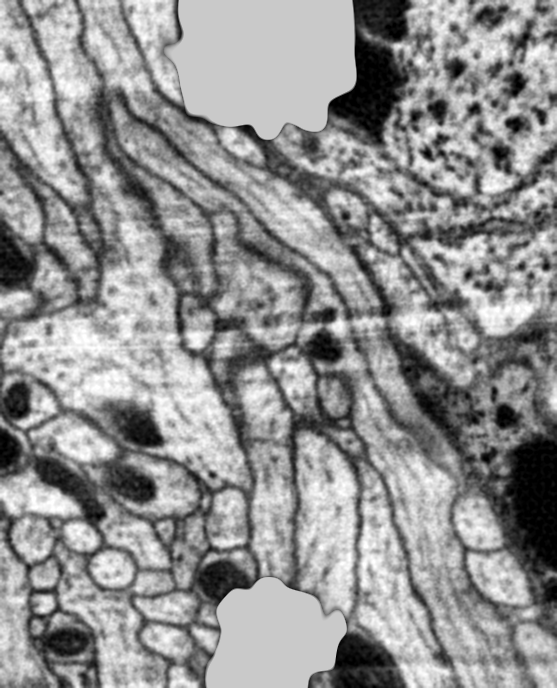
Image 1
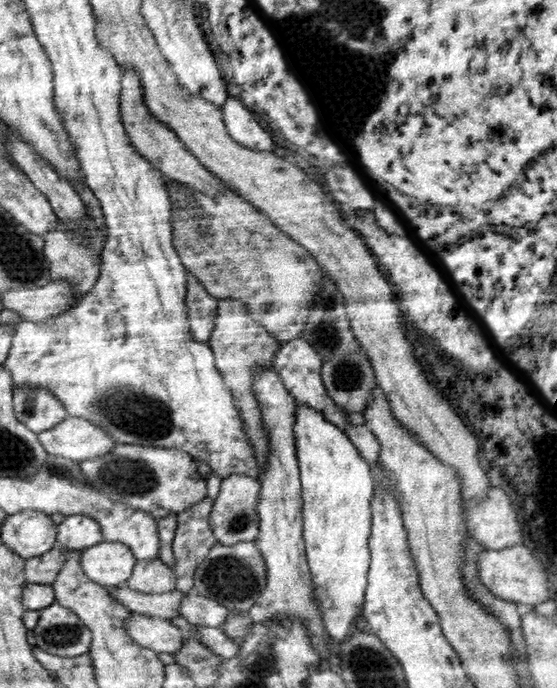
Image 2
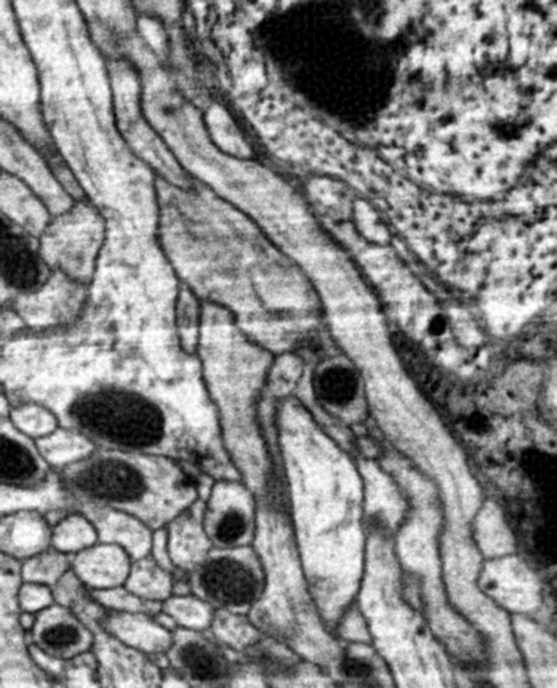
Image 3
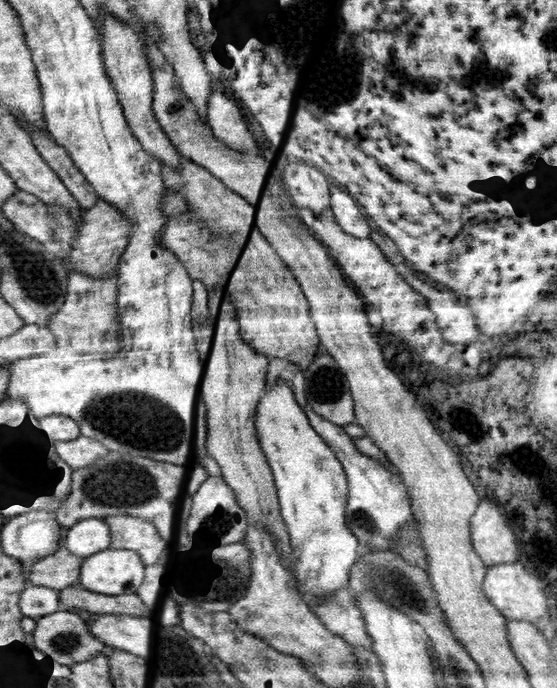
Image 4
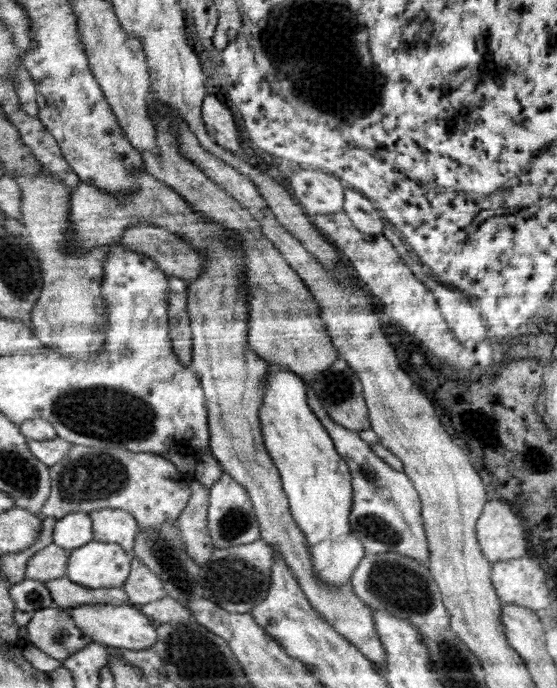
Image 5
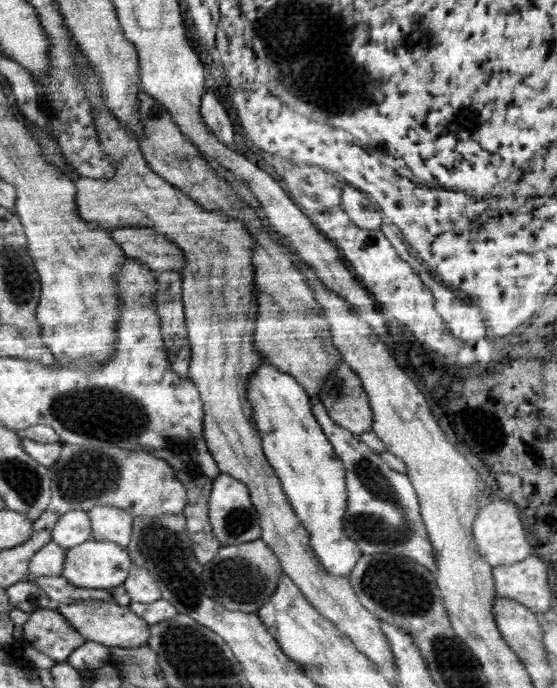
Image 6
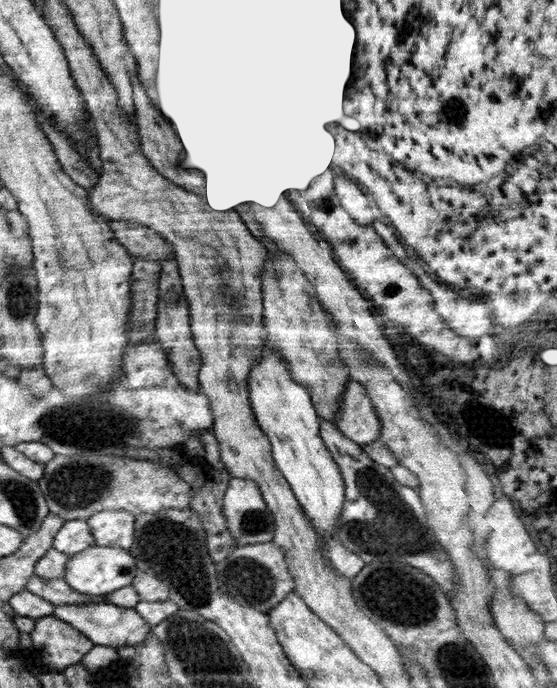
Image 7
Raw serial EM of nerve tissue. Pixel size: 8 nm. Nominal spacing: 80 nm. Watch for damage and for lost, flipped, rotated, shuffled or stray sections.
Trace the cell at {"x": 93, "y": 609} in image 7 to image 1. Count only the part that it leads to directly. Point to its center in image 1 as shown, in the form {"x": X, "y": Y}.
{"x": 174, "y": 642}

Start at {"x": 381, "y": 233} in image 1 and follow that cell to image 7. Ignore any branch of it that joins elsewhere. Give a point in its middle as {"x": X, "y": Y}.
{"x": 362, "y": 209}

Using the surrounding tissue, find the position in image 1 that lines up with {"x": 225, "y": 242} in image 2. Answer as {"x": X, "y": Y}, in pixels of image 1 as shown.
{"x": 223, "y": 252}

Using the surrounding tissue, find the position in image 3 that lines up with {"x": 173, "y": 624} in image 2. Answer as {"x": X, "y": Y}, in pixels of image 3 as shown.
{"x": 170, "y": 626}

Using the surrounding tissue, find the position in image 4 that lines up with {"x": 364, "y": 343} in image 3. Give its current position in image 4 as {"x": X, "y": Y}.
{"x": 350, "y": 343}

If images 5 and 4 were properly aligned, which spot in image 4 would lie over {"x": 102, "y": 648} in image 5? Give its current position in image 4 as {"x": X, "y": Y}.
{"x": 111, "y": 655}

